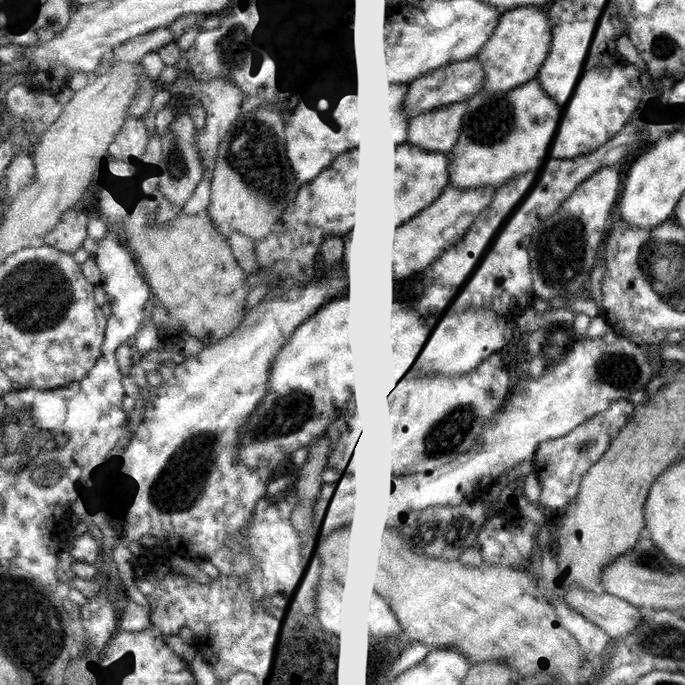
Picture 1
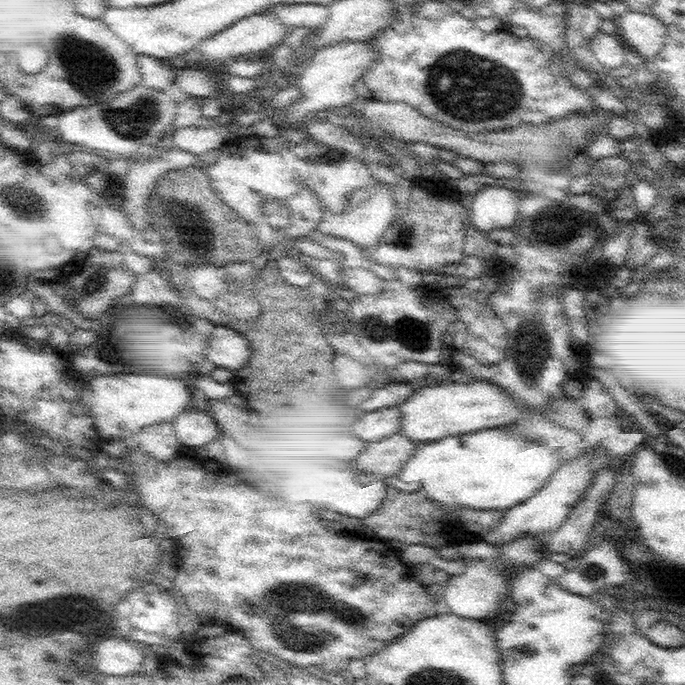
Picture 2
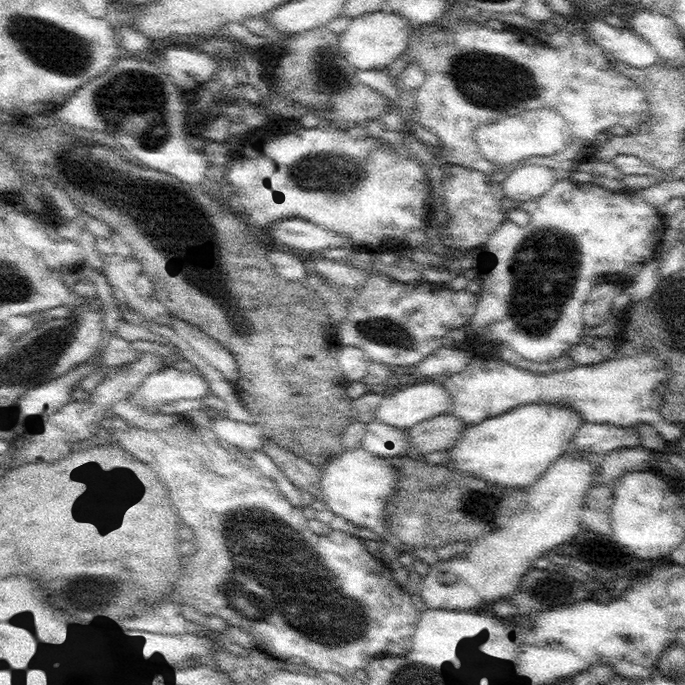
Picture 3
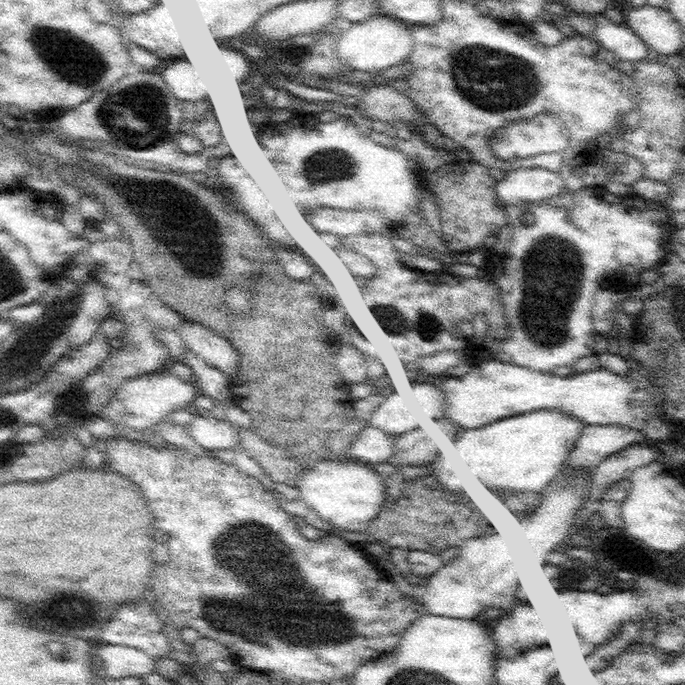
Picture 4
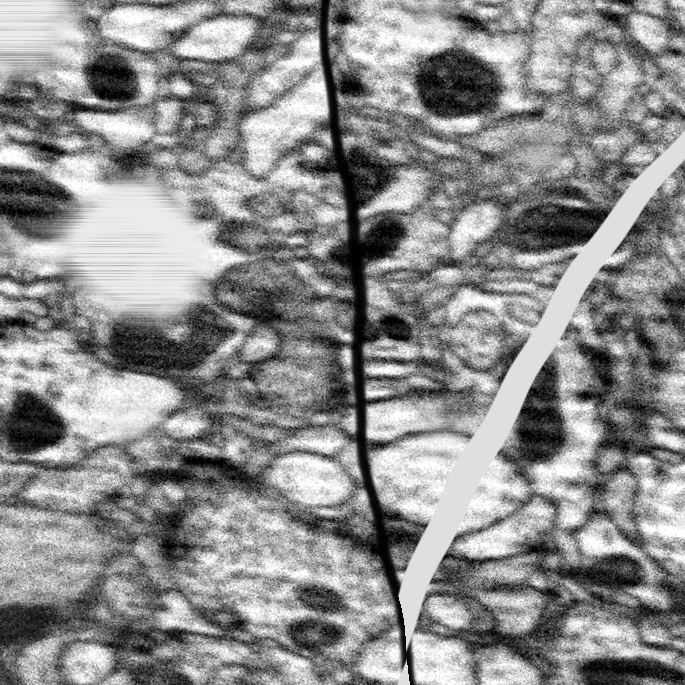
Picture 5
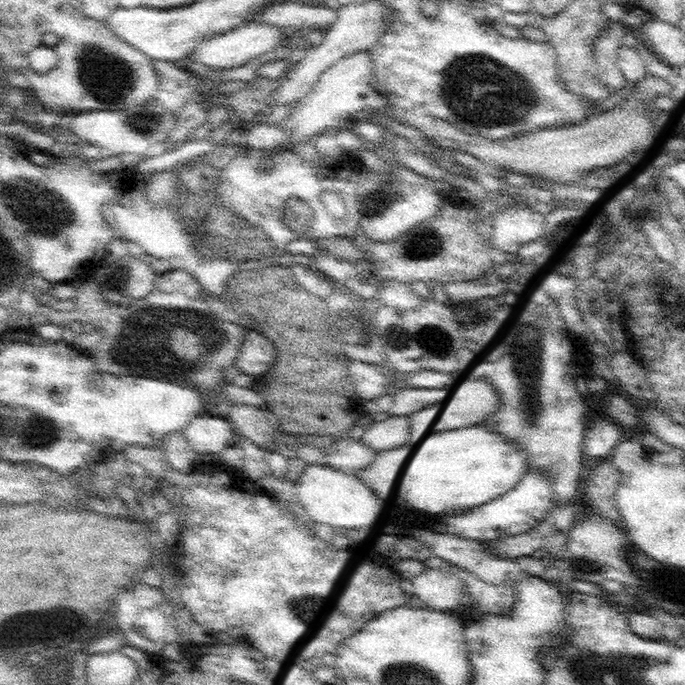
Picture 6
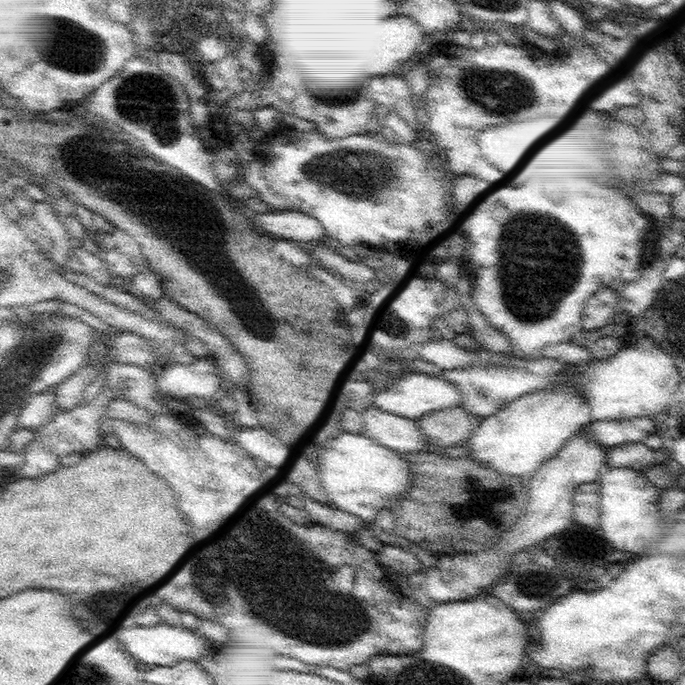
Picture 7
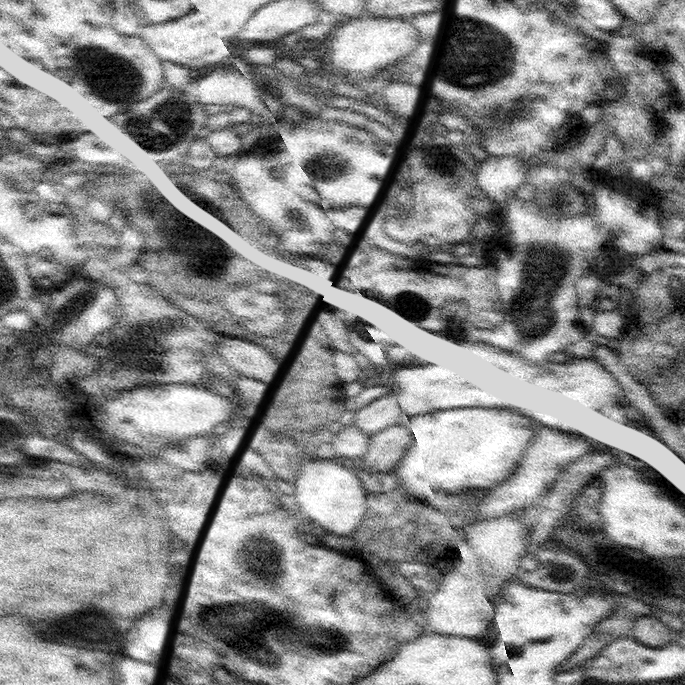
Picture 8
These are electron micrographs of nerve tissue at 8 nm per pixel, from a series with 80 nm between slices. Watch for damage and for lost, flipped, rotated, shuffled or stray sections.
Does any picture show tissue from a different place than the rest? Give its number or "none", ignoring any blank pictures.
1

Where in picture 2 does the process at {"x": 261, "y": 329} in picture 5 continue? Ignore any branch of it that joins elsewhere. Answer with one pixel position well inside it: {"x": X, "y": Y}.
{"x": 227, "y": 348}

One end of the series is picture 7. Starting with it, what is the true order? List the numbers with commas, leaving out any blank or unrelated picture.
7, 3, 4, 8, 2, 6, 5

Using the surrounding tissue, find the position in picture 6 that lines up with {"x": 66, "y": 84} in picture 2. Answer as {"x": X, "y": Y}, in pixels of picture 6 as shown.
{"x": 78, "y": 84}

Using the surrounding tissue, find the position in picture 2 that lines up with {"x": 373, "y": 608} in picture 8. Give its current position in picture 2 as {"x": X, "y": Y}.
{"x": 394, "y": 586}

